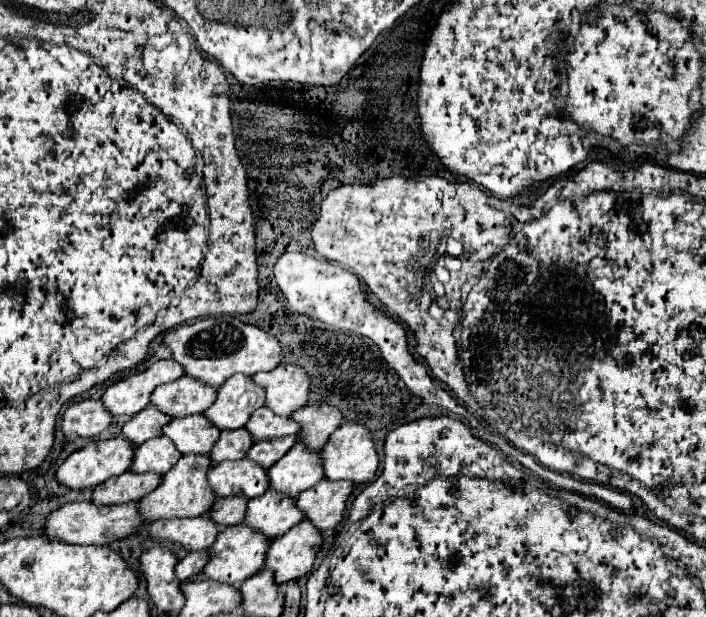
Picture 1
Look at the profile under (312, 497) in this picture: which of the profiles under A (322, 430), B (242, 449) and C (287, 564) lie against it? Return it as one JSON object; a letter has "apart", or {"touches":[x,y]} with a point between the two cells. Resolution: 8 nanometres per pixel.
{"A":"apart","B":"apart","C":{"touches":[314,525]}}

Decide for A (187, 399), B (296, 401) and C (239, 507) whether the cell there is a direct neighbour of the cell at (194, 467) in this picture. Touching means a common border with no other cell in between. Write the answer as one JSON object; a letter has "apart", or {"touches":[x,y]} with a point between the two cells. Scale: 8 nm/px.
{"A":"apart","B":"apart","C":{"touches":[212,505]}}

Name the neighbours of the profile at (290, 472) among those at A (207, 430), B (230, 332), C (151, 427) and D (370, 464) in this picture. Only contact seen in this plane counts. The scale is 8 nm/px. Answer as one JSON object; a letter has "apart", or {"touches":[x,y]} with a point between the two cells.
{"A":"apart","B":"apart","C":"apart","D":{"touches":[322,464]}}

